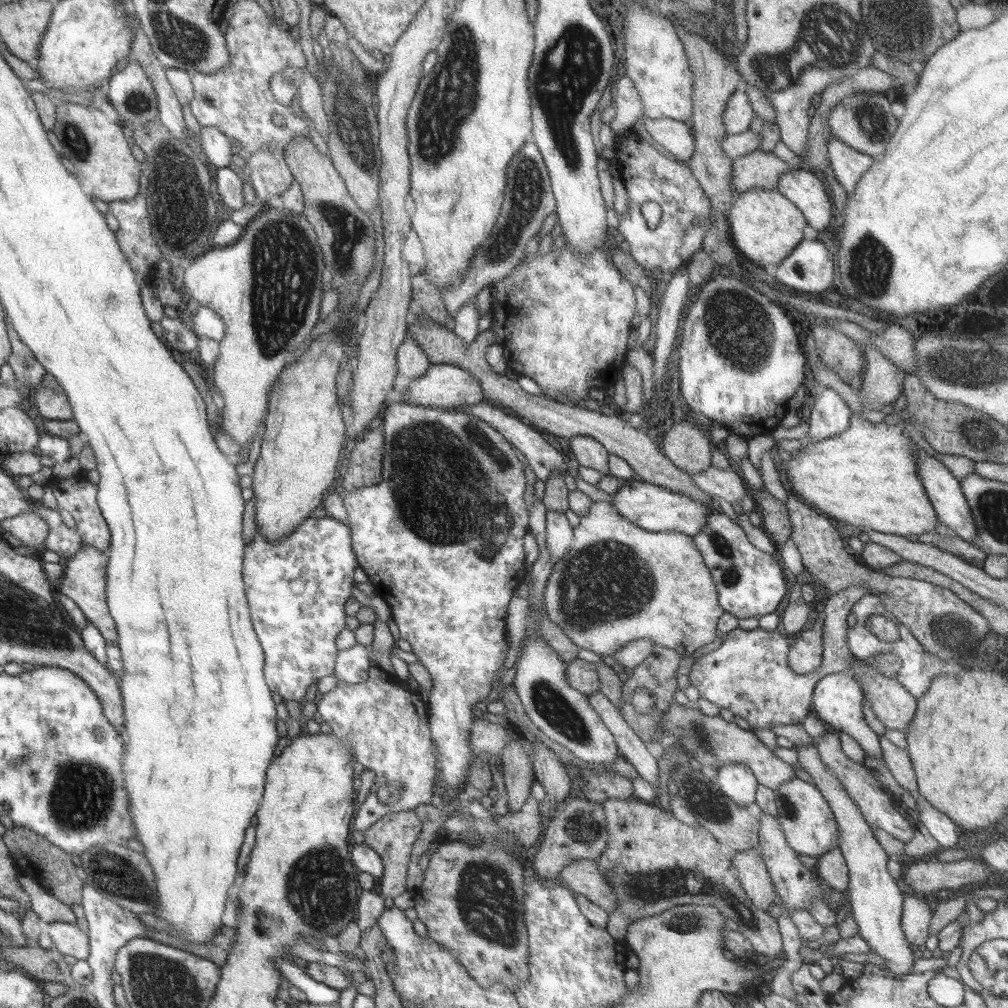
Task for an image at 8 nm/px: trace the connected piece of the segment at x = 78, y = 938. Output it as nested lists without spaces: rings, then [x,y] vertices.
[[[50,922],[45,931],[51,936],[56,950],[63,955],[74,956],[76,960],[86,960],[89,955],[89,936],[75,924]]]

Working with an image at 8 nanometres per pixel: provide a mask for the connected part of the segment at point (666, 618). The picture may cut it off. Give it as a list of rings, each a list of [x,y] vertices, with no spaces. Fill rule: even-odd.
[[[594,501],[588,514],[581,517],[579,525],[573,527],[573,531],[574,540],[570,545],[570,550],[566,552],[562,562],[553,566],[552,575],[545,587],[543,606],[546,608],[548,619],[554,622],[574,644],[584,650],[596,652],[599,656],[613,656],[619,648],[626,646],[629,642],[648,639],[655,642],[656,645],[676,651],[683,657],[697,656],[714,645],[718,636],[718,620],[725,614],[725,611],[720,607],[712,574],[710,569],[704,565],[702,554],[698,553],[693,537],[680,532],[648,532],[646,529],[628,522],[625,516],[620,516],[608,501]]]

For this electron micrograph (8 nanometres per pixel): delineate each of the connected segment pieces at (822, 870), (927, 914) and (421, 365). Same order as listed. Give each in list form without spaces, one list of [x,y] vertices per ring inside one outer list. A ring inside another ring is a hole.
[[[838,847],[830,849],[818,857],[814,872],[822,878],[827,886],[839,891],[847,890],[849,870]]]
[[[905,895],[903,898],[903,911],[901,916],[901,927],[904,936],[910,944],[918,946],[925,944],[929,936],[929,926],[932,912],[925,899]]]
[[[409,333],[398,347],[396,358],[399,373],[411,379],[424,376],[431,366],[426,352],[417,345]]]

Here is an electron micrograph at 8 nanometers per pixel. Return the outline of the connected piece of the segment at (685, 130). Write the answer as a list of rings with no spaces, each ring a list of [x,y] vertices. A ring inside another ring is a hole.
[[[644,117],[644,128],[648,131],[650,136],[660,145],[662,145],[667,151],[672,153],[680,161],[685,163],[692,158],[692,154],[695,152],[695,140],[691,127],[688,123],[682,123],[672,118],[658,118],[658,120],[652,120],[652,118]]]

